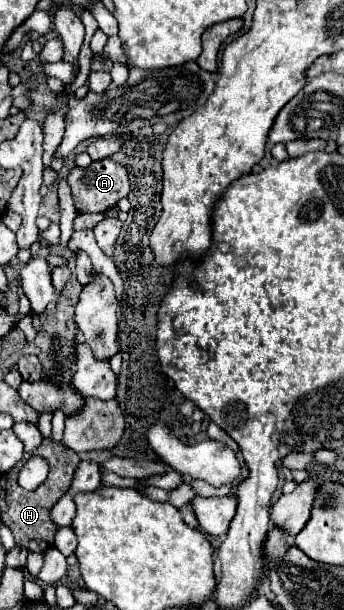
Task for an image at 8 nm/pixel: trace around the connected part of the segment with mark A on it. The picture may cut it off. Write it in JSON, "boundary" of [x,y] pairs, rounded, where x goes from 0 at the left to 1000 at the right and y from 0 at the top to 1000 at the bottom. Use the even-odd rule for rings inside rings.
{"boundary":[[[326,261],[267,264],[250,277],[209,277],[198,303],[227,349],[302,349],[378,313],[366,274]]]}

